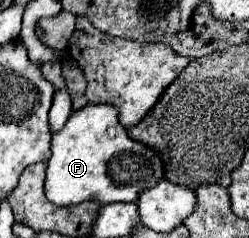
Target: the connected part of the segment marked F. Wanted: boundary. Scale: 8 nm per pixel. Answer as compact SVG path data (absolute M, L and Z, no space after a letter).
M87 104L69 116L63 130L53 134L51 158L45 178L45 194L57 206L93 200L97 204L137 202L141 192L165 178L165 162L157 150L129 138L111 104Z

